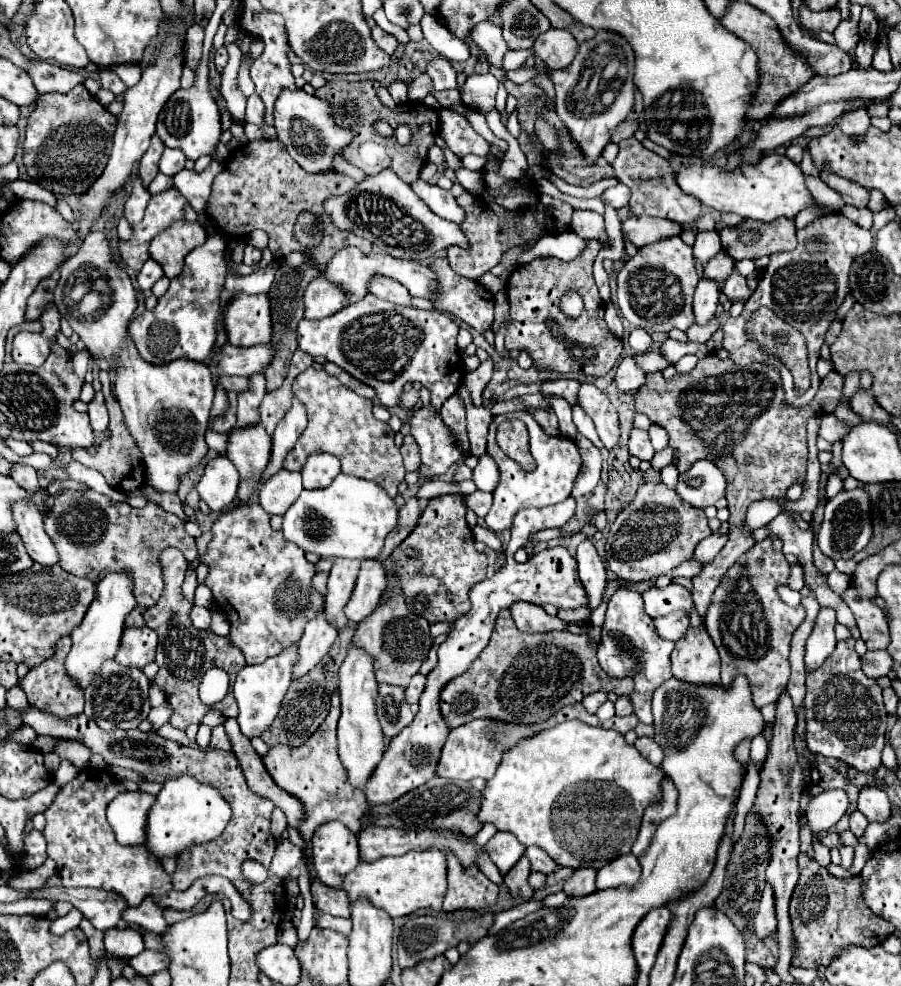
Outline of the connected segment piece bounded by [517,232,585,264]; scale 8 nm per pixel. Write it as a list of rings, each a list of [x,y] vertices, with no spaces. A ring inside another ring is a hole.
[[[563,232],[563,234],[547,234],[543,236],[531,250],[521,252],[519,264],[531,262],[539,256],[557,256],[561,260],[573,260],[581,250],[585,248],[585,238],[577,236],[575,232]]]

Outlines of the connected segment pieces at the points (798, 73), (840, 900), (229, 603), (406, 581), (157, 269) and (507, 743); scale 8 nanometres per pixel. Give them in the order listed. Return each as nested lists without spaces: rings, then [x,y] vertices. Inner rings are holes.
[[[731,2],[727,6],[725,16],[719,18],[719,22],[735,36],[749,42],[749,46],[753,46],[753,50],[759,58],[759,84],[757,84],[757,94],[753,94],[753,102],[749,104],[747,118],[755,118],[755,120],[769,118],[773,114],[773,108],[777,106],[777,102],[781,98],[785,98],[785,94],[793,94],[797,88],[801,88],[813,76],[813,70],[805,62],[805,58],[793,54],[785,46],[775,20],[771,16],[767,16],[765,12],[757,10],[755,6],[743,4],[743,2]]]
[[[799,854],[799,882],[791,896],[791,924],[797,940],[797,954],[791,960],[791,966],[801,968],[819,968],[829,966],[833,956],[847,944],[877,946],[881,944],[881,924],[883,918],[875,916],[863,902],[861,896],[861,878],[841,880],[831,876],[807,854]]]
[[[243,506],[221,514],[213,524],[213,540],[201,562],[209,566],[205,584],[229,618],[229,638],[241,648],[247,664],[259,664],[297,642],[305,622],[323,606],[323,596],[311,588],[315,566],[305,560],[299,546],[271,530],[269,514],[261,506]]]
[[[459,496],[429,500],[413,534],[409,534],[385,562],[387,572],[397,570],[407,608],[435,622],[456,621],[469,612],[469,590],[487,577],[488,560],[473,546],[471,528],[465,522],[467,508]]]
[[[149,258],[149,260],[143,264],[143,268],[139,270],[139,274],[137,274],[137,284],[141,286],[141,290],[149,290],[161,276],[163,276],[161,266],[159,266],[155,260]]]
[[[573,704],[573,706],[565,706],[561,710],[561,714],[553,716],[549,722],[541,724],[541,726],[517,726],[517,724],[503,724],[503,722],[495,722],[495,720],[473,720],[465,726],[459,726],[455,730],[449,732],[443,748],[441,748],[441,758],[439,758],[439,764],[437,764],[437,776],[441,778],[451,778],[451,780],[473,780],[473,778],[483,778],[483,780],[489,780],[493,778],[495,774],[495,768],[497,764],[501,762],[501,752],[505,748],[511,748],[517,740],[521,738],[527,738],[527,736],[533,736],[545,728],[551,728],[559,722],[565,722],[565,720],[581,720],[589,726],[601,726],[601,728],[613,728],[621,734],[633,730],[639,722],[639,718],[633,714],[633,716],[625,716],[625,718],[619,718],[619,716],[613,716],[611,720],[605,720],[601,722],[597,716],[593,714],[587,714],[587,710],[581,706],[581,704]]]

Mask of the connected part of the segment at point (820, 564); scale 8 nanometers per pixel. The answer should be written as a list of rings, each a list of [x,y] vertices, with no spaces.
[[[816,543],[813,544],[813,559],[815,566],[820,571],[824,571],[827,574],[828,571],[834,570],[834,561],[831,558],[825,556]]]

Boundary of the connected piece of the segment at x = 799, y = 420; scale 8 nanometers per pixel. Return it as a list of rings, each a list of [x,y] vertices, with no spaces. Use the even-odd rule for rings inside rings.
[[[709,352],[701,358],[689,374],[675,374],[671,380],[665,380],[661,372],[649,372],[645,378],[647,384],[637,390],[635,408],[669,432],[669,446],[675,450],[673,464],[677,470],[683,474],[695,460],[707,458],[717,462],[729,476],[725,494],[731,512],[729,540],[715,560],[693,578],[693,602],[703,624],[705,610],[721,578],[733,562],[755,544],[751,532],[743,528],[749,504],[763,498],[781,498],[791,484],[805,480],[809,454],[807,420],[835,410],[843,390],[843,376],[831,370],[805,408],[785,404],[785,390],[777,368],[763,362],[741,366],[731,358],[721,360],[717,352]]]

